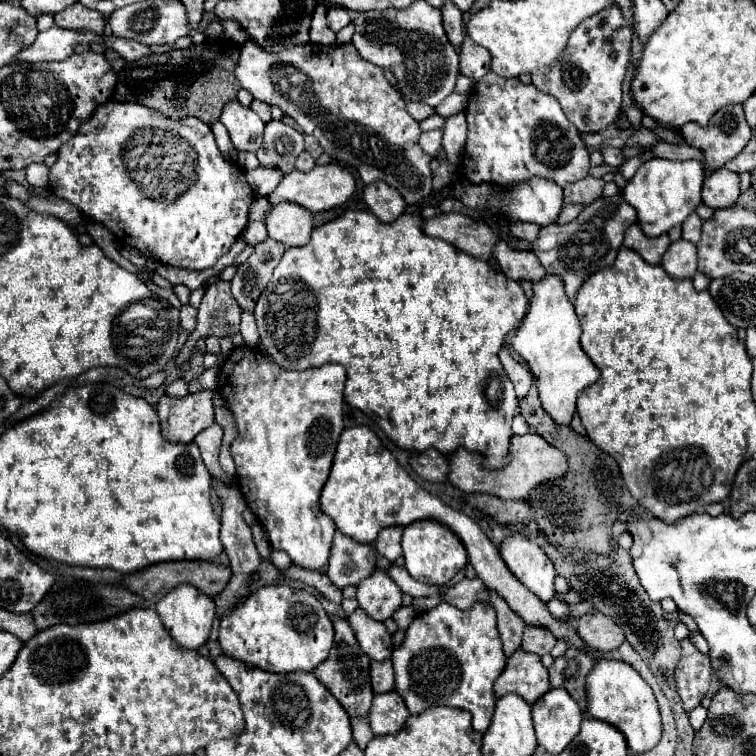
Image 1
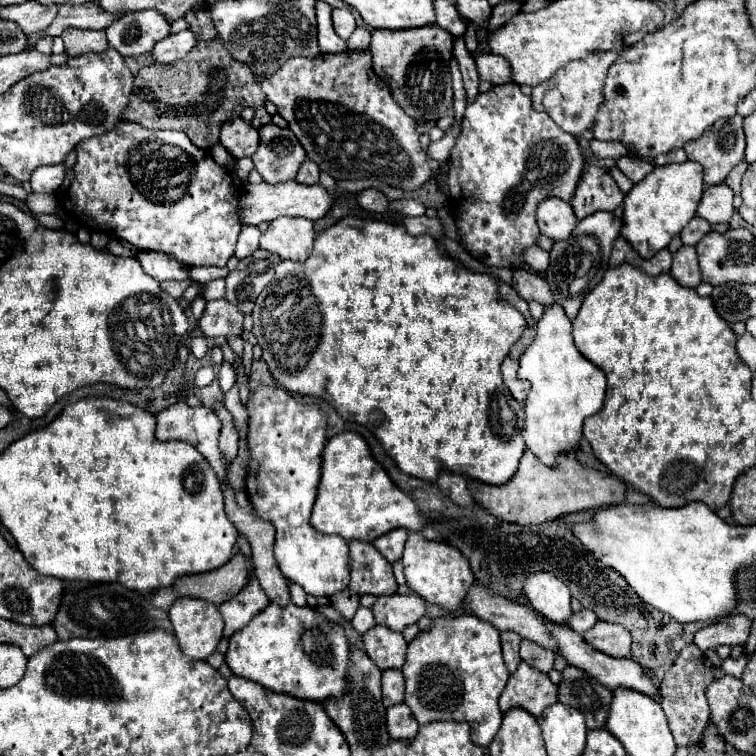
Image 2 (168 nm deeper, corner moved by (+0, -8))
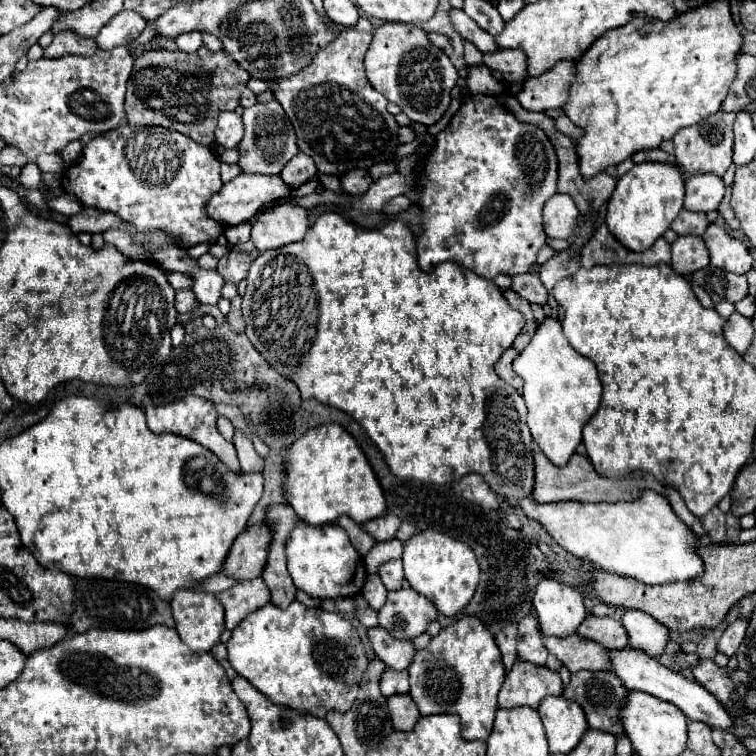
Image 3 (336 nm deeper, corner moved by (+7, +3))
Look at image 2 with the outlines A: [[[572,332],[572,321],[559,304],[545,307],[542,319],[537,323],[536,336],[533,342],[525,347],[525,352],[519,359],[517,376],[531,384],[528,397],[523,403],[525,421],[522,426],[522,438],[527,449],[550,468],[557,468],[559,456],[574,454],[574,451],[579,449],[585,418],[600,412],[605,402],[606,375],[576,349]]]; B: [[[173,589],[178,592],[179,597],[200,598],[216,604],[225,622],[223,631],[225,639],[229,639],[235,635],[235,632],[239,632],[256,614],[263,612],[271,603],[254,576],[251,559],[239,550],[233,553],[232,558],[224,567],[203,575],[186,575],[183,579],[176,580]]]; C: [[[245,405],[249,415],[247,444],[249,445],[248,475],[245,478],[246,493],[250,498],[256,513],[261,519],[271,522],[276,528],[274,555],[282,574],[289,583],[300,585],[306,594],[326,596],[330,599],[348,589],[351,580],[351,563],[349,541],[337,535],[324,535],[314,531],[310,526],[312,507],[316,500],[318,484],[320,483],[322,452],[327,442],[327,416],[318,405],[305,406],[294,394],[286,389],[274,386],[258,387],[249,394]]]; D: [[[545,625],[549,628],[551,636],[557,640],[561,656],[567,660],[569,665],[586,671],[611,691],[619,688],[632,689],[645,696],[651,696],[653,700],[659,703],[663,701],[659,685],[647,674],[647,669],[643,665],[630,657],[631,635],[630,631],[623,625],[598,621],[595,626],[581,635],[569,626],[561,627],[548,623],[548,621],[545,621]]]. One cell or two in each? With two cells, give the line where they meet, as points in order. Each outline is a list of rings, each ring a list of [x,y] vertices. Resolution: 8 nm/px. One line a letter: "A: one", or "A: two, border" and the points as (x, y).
A: one
B: two, border (253, 575), (238, 593), (218, 606)
C: one
D: two, border (581, 634), (588, 643), (599, 651), (615, 657), (629, 656)

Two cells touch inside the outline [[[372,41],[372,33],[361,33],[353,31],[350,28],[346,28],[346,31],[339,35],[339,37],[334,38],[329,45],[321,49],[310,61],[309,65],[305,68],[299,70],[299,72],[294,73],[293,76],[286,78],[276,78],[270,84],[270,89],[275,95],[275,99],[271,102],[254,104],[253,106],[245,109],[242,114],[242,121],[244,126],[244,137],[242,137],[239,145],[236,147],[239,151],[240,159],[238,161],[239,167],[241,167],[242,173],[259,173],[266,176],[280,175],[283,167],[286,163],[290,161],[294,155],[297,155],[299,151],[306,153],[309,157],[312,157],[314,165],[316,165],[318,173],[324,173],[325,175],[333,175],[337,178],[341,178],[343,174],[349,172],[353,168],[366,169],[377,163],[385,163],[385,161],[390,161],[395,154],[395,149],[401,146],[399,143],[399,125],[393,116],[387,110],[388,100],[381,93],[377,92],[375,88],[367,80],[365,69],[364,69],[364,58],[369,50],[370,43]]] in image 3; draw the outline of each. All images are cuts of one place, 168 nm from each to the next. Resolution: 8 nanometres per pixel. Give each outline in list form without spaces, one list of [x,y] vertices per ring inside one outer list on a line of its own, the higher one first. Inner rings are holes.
[[[346,28],[346,31],[334,38],[329,45],[321,49],[310,61],[309,65],[286,78],[276,78],[270,84],[287,118],[295,130],[297,145],[302,153],[312,157],[318,173],[341,178],[353,168],[366,169],[377,163],[390,161],[399,143],[399,125],[387,110],[388,100],[367,80],[364,69],[364,58],[372,41],[372,33],[361,33]]]
[[[277,100],[267,103],[257,102],[244,111],[242,114],[244,137],[236,147],[241,154],[238,161],[241,172],[266,176],[280,175],[286,163],[300,151],[290,119]]]

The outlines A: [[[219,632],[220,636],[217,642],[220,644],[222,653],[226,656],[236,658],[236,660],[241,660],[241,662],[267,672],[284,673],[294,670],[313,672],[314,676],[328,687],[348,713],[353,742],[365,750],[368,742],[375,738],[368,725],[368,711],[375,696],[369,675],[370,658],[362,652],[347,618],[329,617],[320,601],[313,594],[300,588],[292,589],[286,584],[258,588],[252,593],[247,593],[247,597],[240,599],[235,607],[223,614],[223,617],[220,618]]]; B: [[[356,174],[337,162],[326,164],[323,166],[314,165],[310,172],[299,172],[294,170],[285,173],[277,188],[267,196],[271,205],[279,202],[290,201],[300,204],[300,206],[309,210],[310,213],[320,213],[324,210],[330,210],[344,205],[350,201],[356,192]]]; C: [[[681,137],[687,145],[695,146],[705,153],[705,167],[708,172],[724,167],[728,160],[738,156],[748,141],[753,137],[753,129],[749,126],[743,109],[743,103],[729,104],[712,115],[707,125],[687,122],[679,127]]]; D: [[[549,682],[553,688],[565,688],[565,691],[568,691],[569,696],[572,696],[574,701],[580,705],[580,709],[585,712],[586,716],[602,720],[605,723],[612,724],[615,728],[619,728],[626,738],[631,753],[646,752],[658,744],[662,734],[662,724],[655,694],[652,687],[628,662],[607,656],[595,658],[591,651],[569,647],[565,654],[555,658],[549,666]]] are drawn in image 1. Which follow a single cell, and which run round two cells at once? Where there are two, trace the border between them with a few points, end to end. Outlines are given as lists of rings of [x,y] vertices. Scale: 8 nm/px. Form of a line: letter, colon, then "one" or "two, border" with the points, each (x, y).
A: two, border (331, 617), (332, 644), (327, 658), (313, 671)
B: one
C: one
D: two, border (596, 658), (584, 676), (584, 691), (586, 693), (585, 712)

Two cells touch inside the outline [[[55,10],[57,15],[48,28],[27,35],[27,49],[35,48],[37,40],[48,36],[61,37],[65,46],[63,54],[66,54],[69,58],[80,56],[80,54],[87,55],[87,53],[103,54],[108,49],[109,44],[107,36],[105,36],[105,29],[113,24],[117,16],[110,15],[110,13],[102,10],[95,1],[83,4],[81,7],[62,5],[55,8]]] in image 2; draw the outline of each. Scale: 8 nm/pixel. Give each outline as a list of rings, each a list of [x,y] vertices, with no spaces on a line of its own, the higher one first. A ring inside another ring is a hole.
[[[95,1],[83,4],[81,7],[62,5],[55,8],[57,15],[52,24],[45,30],[27,35],[27,49],[35,48],[36,41],[44,37],[55,37],[64,33],[66,28],[78,28],[87,30],[105,30],[115,21],[115,15],[102,10]]]
[[[66,28],[61,39],[65,46],[63,54],[69,58],[87,53],[103,54],[109,47],[105,30]]]

